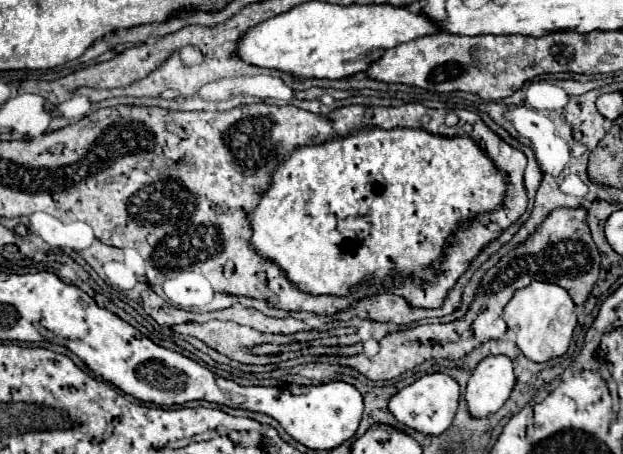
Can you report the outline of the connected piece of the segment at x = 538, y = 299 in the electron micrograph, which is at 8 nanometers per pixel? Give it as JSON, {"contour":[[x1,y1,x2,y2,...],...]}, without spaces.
{"contour":[[533,280,529,286,517,290,505,306,503,318,507,322,507,328,515,334,519,350,533,362,547,362,551,358,563,356,569,348,573,328,577,324,575,304,569,292,555,282,541,280]]}

